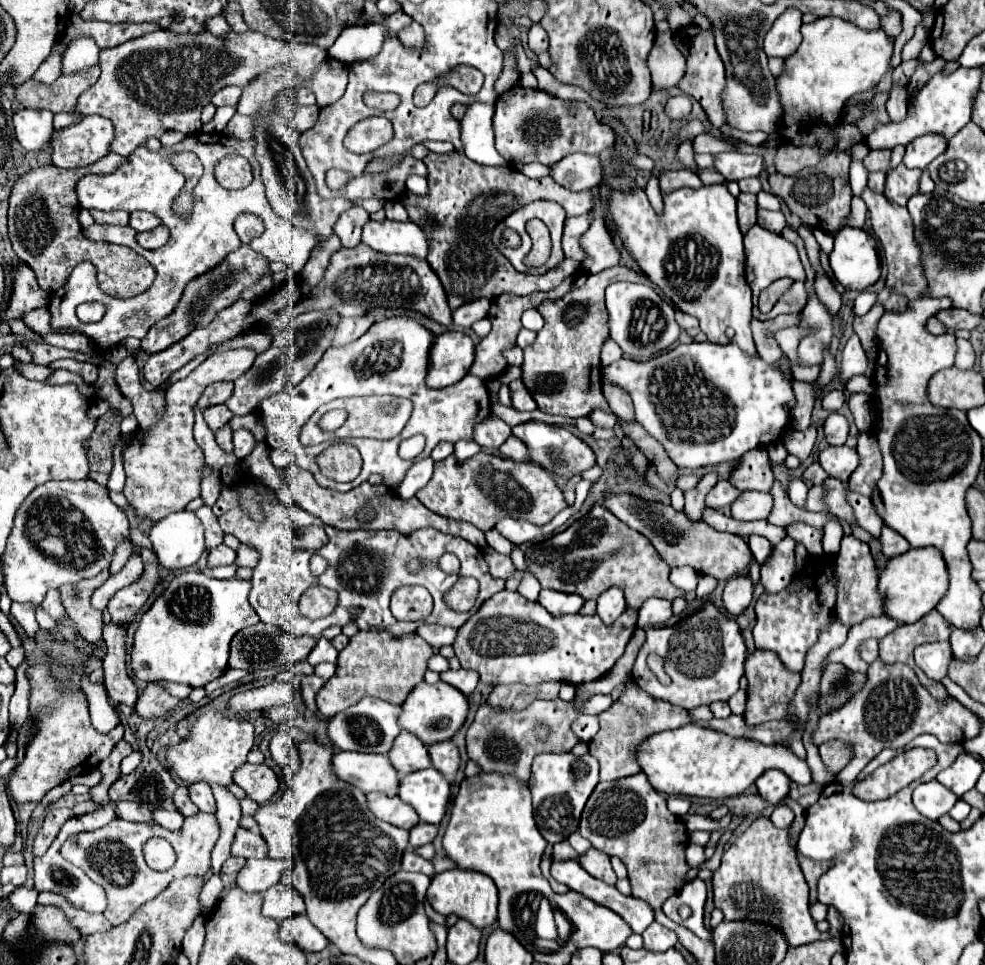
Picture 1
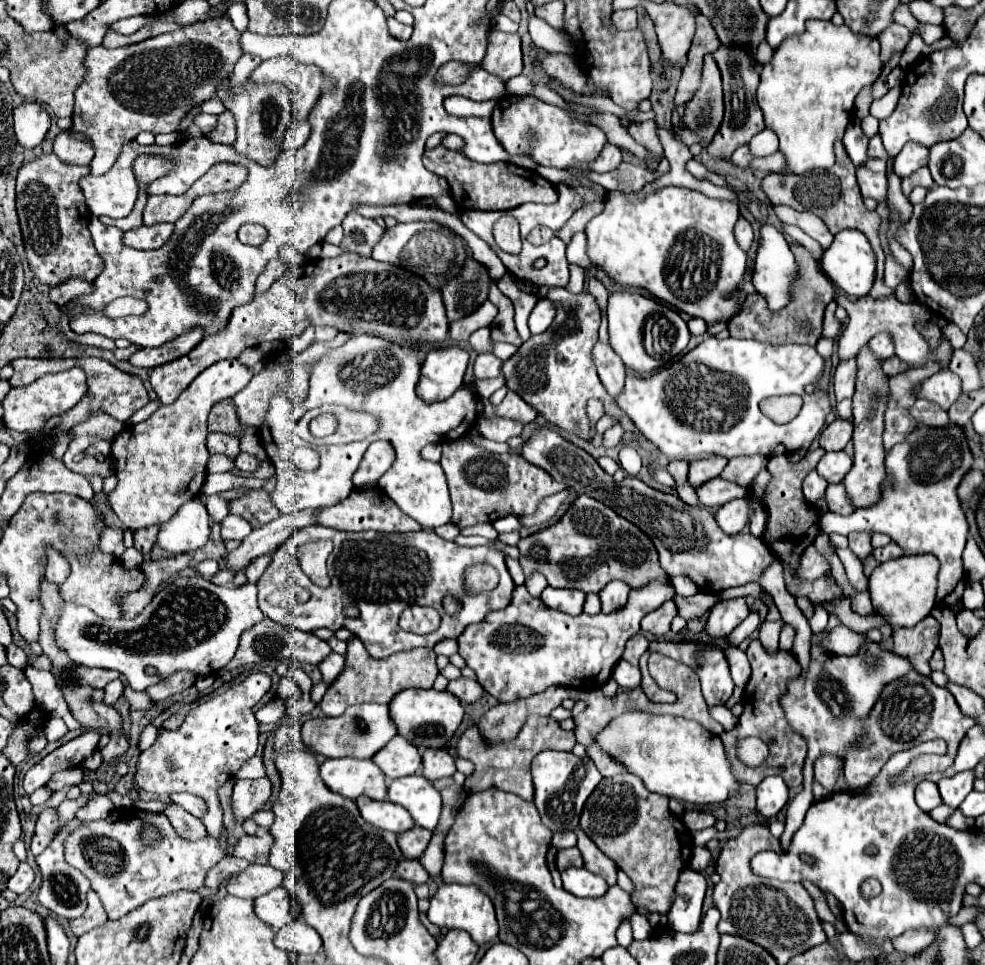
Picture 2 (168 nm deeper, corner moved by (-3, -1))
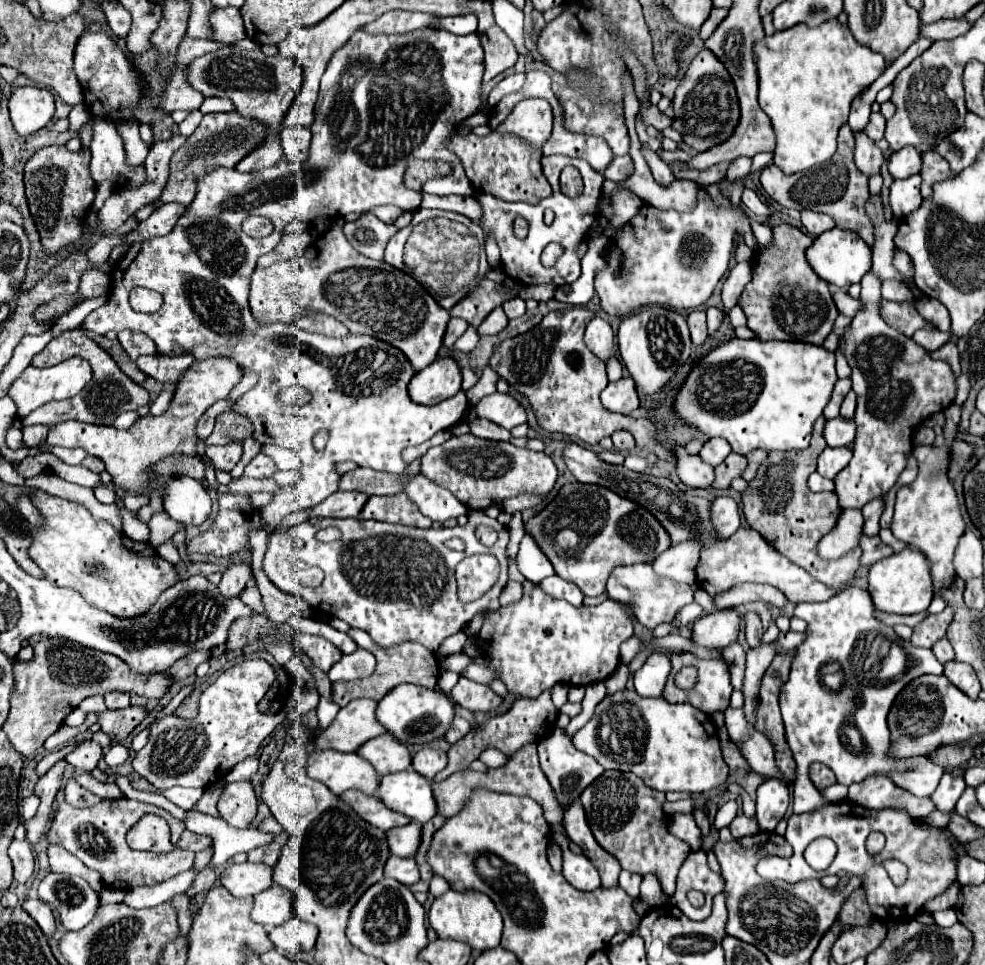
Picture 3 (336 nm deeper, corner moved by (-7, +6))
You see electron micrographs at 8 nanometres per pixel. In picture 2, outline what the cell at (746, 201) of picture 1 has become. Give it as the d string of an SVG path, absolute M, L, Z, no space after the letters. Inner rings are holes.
M742 215L740 219L738 219L738 223L736 223L736 241L738 241L738 245L744 249L744 251L748 251L750 249L750 245L752 245L752 239L754 239L754 233L752 233L752 225L748 223L748 219Z

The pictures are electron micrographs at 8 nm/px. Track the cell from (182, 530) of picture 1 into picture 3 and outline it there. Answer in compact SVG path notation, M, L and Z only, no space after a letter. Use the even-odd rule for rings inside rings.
M174 476L162 488L164 510L184 526L200 526L208 520L212 500L204 486L188 476Z

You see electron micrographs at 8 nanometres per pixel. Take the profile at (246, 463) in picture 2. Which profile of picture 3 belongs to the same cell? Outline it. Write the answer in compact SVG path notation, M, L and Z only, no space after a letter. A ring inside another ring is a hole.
M258 454L244 470L244 476L248 478L272 478L276 472L276 464L266 456L266 454Z

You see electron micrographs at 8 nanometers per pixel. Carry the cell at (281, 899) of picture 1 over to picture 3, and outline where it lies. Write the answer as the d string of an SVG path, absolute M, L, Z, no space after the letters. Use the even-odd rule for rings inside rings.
M272 884L268 890L254 896L254 908L250 918L266 928L284 924L292 916L292 894L290 890Z

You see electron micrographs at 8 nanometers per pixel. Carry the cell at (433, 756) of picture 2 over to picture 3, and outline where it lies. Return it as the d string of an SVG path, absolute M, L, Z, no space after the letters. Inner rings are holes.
M422 748L412 756L412 768L426 780L432 780L440 770L446 768L446 752Z

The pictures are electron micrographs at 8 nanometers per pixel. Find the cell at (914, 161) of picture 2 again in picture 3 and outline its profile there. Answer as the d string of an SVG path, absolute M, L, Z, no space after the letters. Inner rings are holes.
M906 146L898 152L892 154L892 160L888 160L888 172L892 178L908 178L908 176L914 176L920 172L920 166L922 166L922 156L912 148L912 146Z

